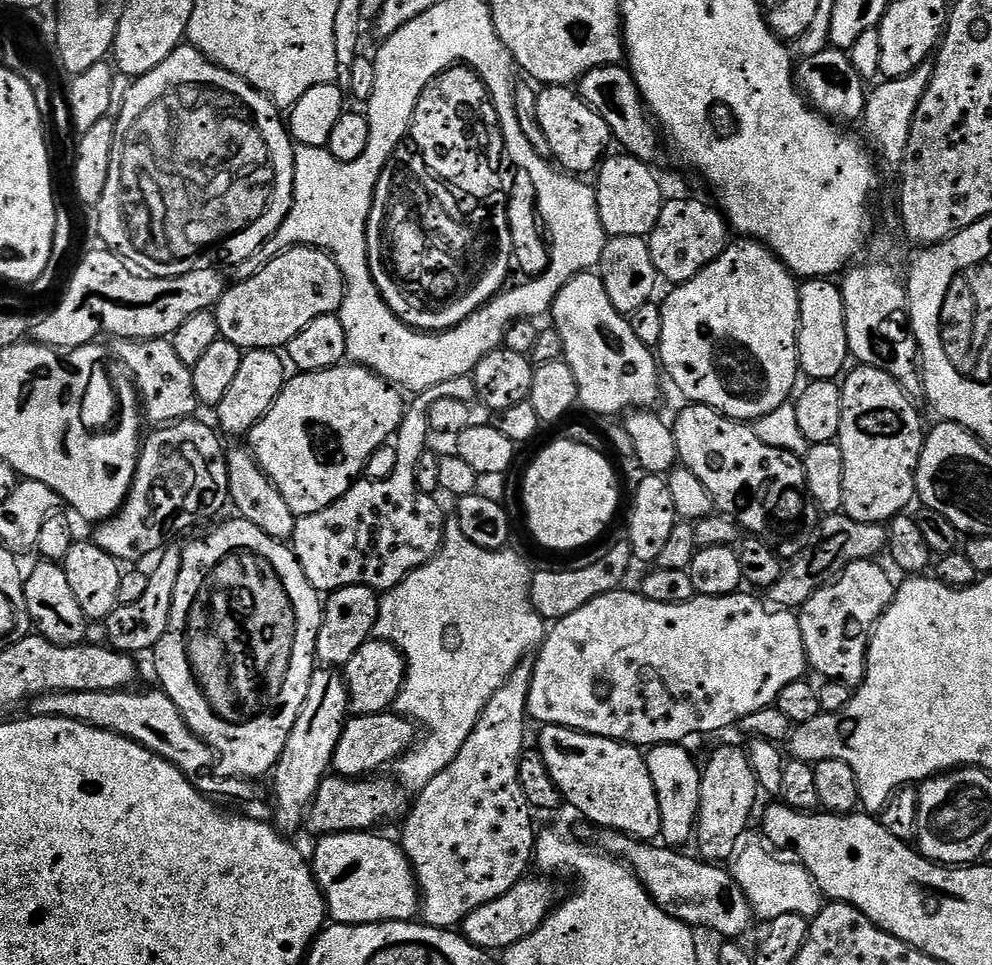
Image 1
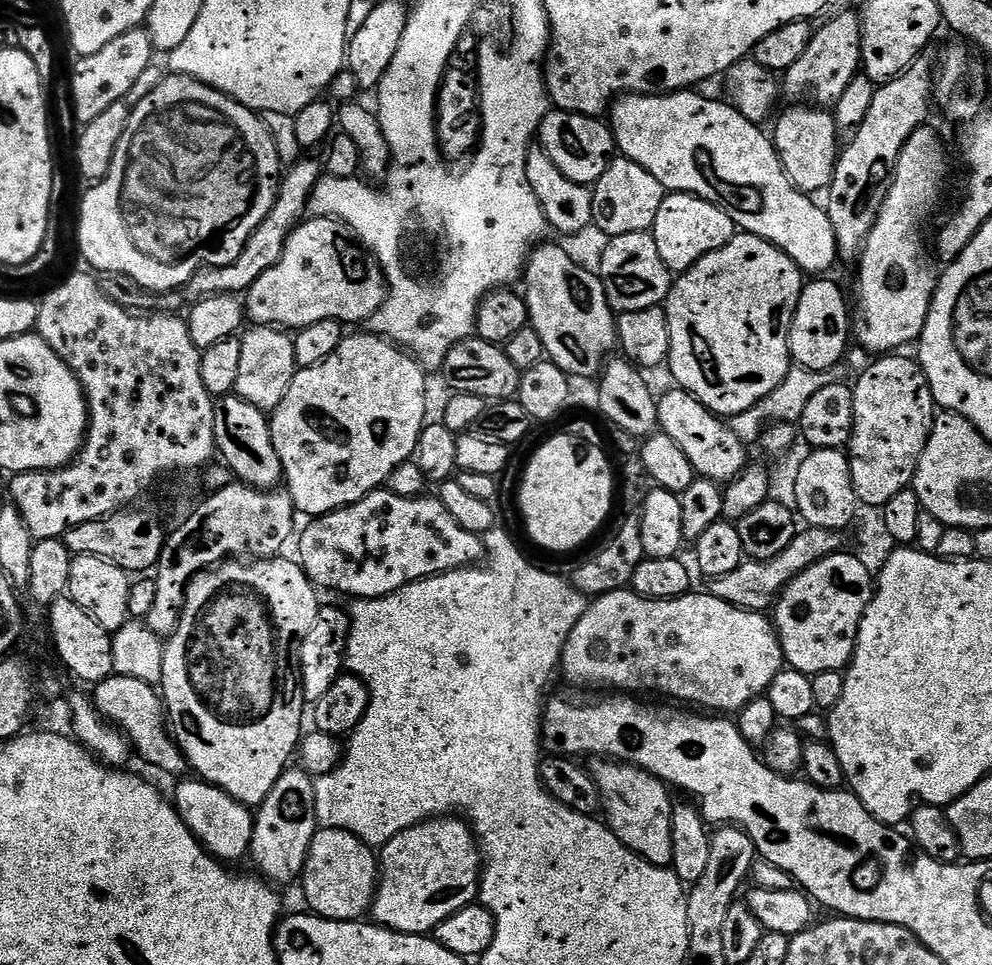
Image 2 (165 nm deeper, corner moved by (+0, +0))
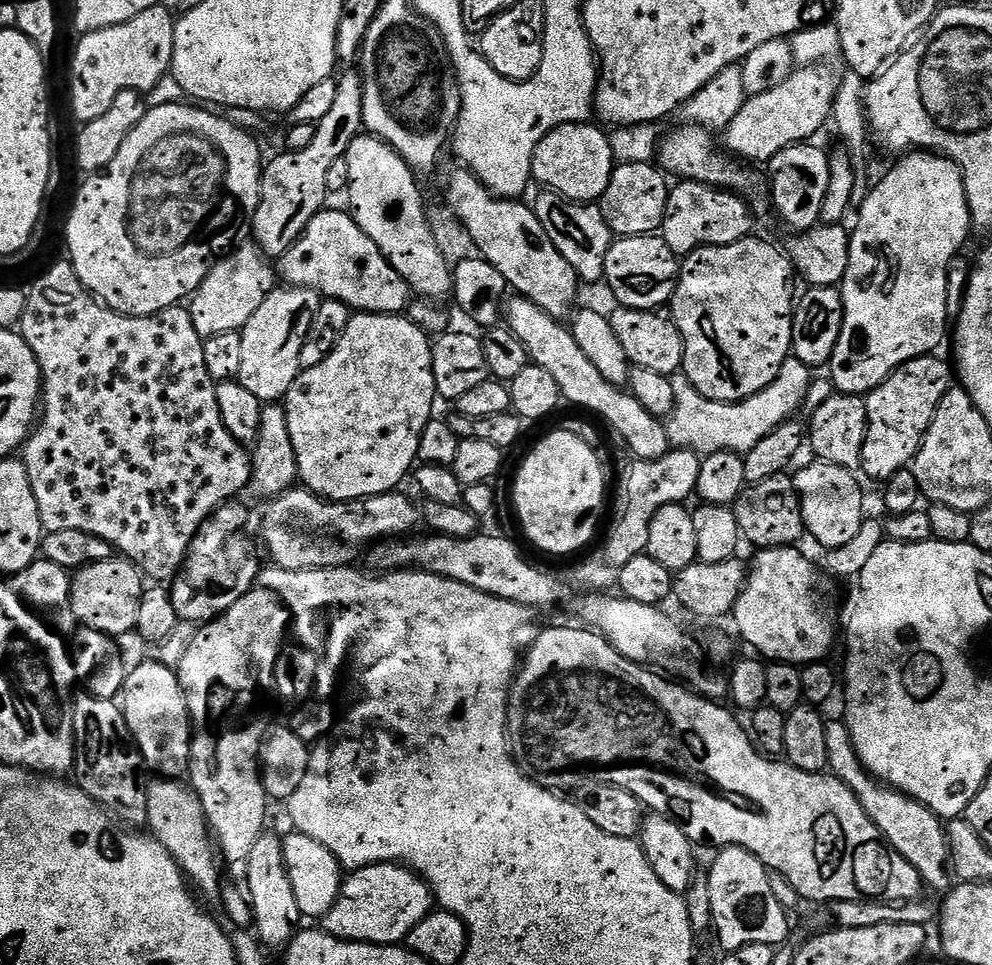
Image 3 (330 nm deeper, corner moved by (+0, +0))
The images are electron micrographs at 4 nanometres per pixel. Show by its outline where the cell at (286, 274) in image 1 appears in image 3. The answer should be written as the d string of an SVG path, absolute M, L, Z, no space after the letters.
M322 210L306 226L296 245L279 257L278 276L285 285L309 288L329 300L341 300L356 312L395 316L413 303L414 293L378 246L359 229L347 211Z

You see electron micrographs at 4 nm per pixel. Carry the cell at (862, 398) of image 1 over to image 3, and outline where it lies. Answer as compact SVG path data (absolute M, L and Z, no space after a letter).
M929 354L919 356L910 362L906 362L901 368L896 368L877 388L867 393L868 402L868 429L866 430L866 442L862 446L862 472L865 472L872 480L879 482L888 481L898 470L909 467L920 453L920 443L930 430L930 422L942 402L942 398L948 393L954 384L954 368L951 363L939 360L939 355Z

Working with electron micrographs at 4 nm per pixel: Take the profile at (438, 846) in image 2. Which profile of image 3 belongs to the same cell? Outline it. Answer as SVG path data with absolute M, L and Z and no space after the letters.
M385 862L357 868L345 879L334 906L322 917L323 931L339 940L359 944L394 944L407 941L410 930L434 911L432 888L423 876L402 865Z

